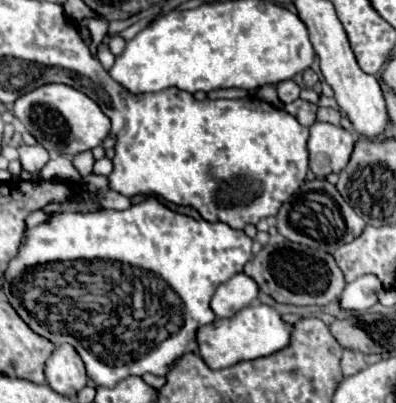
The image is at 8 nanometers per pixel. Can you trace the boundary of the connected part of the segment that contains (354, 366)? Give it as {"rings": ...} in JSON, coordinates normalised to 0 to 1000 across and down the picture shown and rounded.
{"rings":[[[866,868],[861,913],[866,913],[866,933],[891,933],[891,928],[902,928],[917,913],[917,898],[912,898],[907,878],[896,878],[886,868]]]}

